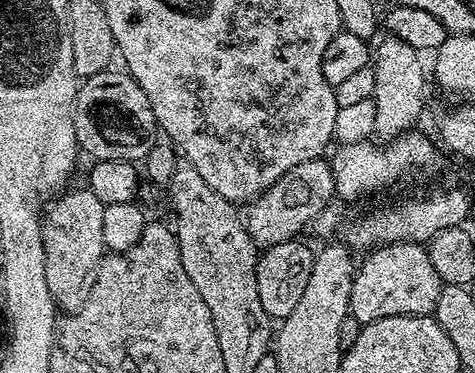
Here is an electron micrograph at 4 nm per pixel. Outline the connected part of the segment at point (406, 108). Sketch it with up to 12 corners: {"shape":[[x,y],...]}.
{"shape":[[386,34],[375,47],[375,132],[388,141],[418,126],[422,56]]}

